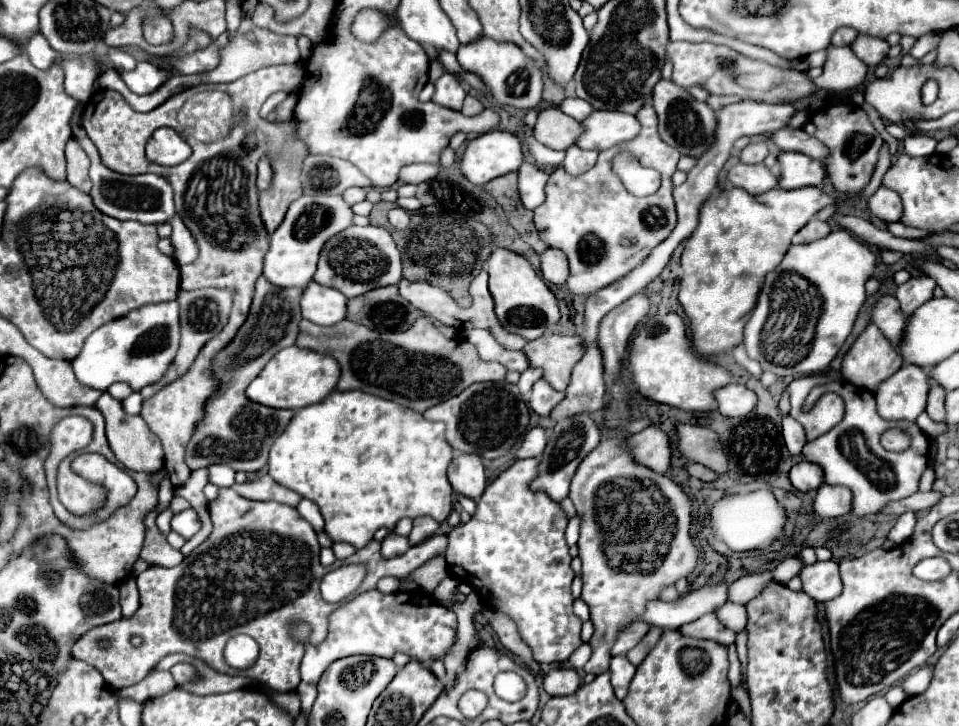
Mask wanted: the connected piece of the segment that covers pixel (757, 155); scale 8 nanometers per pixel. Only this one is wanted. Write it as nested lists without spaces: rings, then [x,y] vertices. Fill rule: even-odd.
[[[760,141],[760,143],[750,143],[750,145],[740,153],[740,161],[742,161],[742,163],[762,163],[768,153],[770,153],[768,143],[764,143],[764,141]]]

